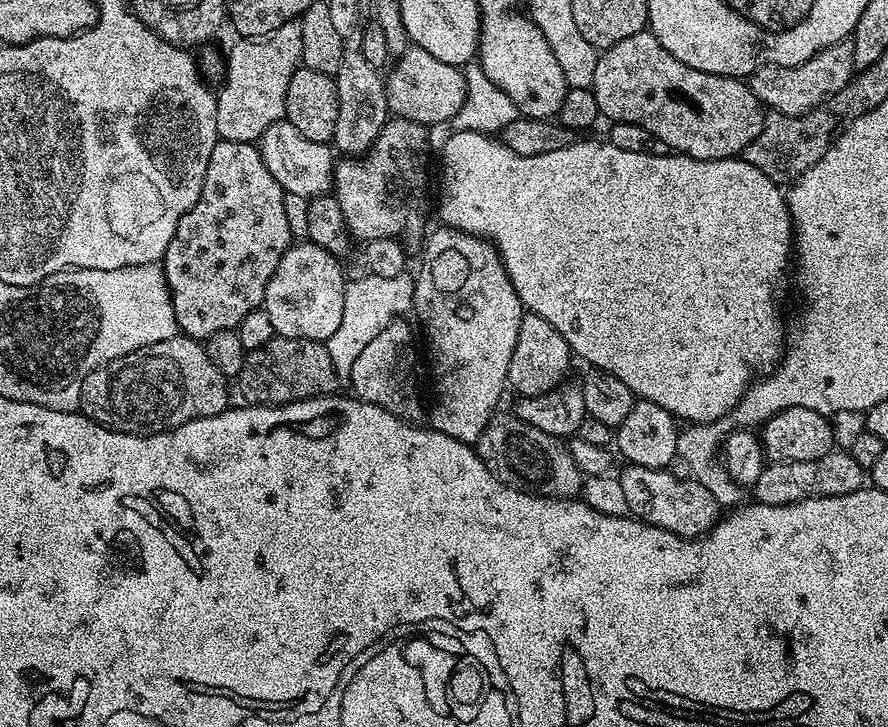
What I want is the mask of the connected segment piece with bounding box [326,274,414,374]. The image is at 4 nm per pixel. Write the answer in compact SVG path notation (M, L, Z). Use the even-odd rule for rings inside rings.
M371 274L365 275L365 280L349 279L344 285L344 305L342 306L342 323L338 330L330 334L326 341L330 362L334 362L334 370L337 374L351 373L354 362L386 330L390 321L405 315L404 311L413 307L412 289L414 280L411 275L405 274L398 278L378 278Z

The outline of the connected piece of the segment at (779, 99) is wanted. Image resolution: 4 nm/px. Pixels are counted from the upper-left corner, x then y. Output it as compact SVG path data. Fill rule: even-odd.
M847 39L834 46L826 46L826 50L814 54L814 58L798 66L779 68L776 64L763 64L761 68L752 71L746 83L765 109L780 112L783 116L804 116L834 94L838 94L842 86L851 82L856 71L854 46L851 39Z

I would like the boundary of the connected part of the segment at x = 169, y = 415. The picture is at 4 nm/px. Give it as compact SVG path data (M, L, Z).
M177 334L169 338L169 340L163 340L162 342L154 342L150 346L140 349L138 354L130 356L123 356L122 358L114 358L110 363L103 364L101 368L96 369L95 372L90 373L84 380L84 389L82 392L82 400L85 405L89 404L90 415L97 424L104 425L105 428L115 428L118 432L134 432L137 434L151 434L154 432L171 432L172 429L182 426L186 422L191 420L197 420L198 418L206 418L207 416L213 416L214 414L222 414L230 406L230 400L228 400L228 384L230 384L229 377L221 374L218 370L218 366L214 366L214 362L210 362L210 358L206 354L203 343L199 340L194 340L190 336L183 334Z

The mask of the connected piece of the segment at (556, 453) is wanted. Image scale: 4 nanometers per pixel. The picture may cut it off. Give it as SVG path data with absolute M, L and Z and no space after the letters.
M511 411L503 412L492 415L486 430L482 430L474 445L492 473L503 484L534 496L575 497L584 487L585 475L574 462L567 443L561 437L538 430L538 426L522 422Z

